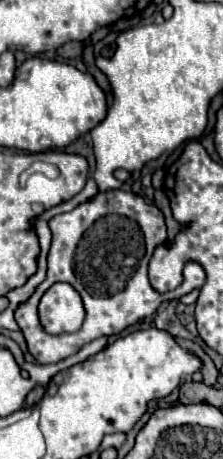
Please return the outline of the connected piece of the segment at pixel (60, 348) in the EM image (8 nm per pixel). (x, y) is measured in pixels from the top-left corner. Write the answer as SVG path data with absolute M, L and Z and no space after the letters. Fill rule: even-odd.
M114 189L98 193L92 201L78 205L74 211L56 215L50 221L52 247L48 253L48 277L36 293L16 309L16 321L28 343L28 351L38 363L58 363L74 355L82 345L96 337L116 335L130 325L150 317L156 309L170 299L180 299L192 289L206 283L206 271L200 263L189 261L183 269L180 287L168 293L158 293L148 281L148 261L158 243L166 241L166 223L162 211L146 203L140 195ZM54 283L72 285L86 307L86 319L76 333L46 335L38 319L38 303Z

